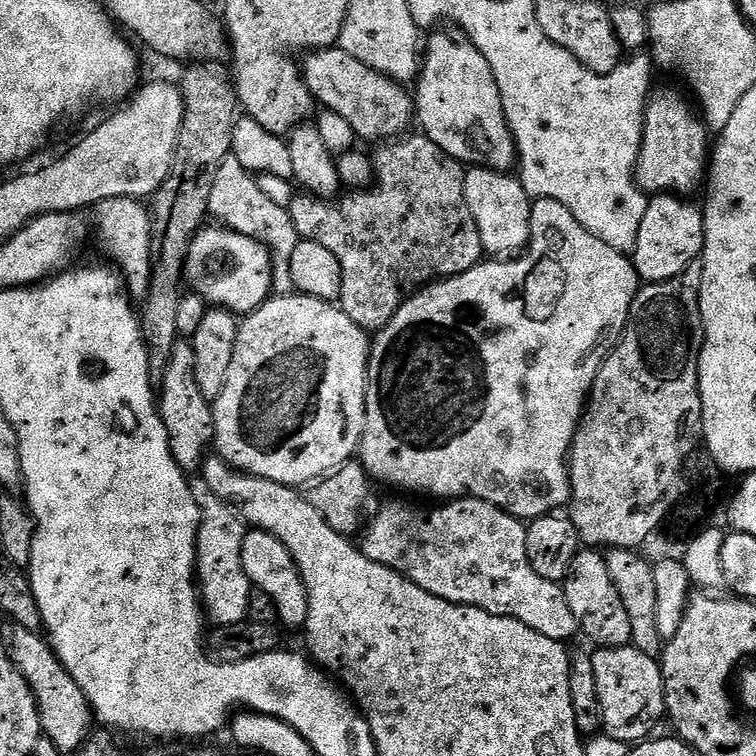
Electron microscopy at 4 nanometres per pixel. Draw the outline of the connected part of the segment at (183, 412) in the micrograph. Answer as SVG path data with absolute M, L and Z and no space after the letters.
M177 339L164 381L158 388L160 417L170 438L170 450L174 454L174 462L178 462L178 466L186 474L199 473L213 447L216 431L212 404L204 397L202 390L198 390L198 378L194 378L194 350L187 339Z

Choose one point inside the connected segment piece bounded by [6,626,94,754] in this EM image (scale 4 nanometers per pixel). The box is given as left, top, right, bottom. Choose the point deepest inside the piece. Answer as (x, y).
(66, 717)

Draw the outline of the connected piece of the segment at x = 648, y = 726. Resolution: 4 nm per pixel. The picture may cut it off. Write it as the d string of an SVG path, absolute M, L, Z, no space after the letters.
M629 646L626 648L597 647L591 653L594 662L594 678L598 678L598 702L602 710L603 735L626 742L629 746L643 742L653 735L656 723L665 719L664 675L660 661L655 656L647 656L642 650Z

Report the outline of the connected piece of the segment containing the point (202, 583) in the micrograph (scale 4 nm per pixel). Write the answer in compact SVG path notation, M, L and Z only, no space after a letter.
M202 476L195 477L190 486L201 517L196 545L197 583L205 613L217 627L241 624L249 617L249 596L254 590L242 566L242 542L247 525L235 509L214 494Z

